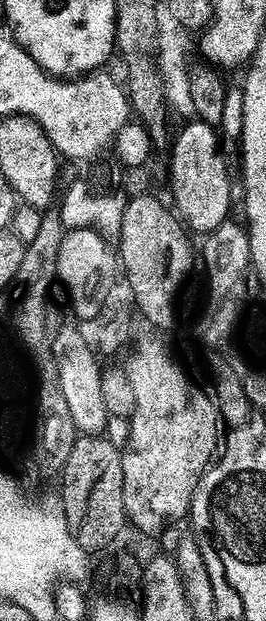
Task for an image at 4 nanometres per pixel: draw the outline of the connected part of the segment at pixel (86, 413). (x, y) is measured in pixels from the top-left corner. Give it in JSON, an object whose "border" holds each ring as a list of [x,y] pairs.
{"border":[[[72,321],[66,322],[58,331],[52,334],[51,350],[54,353],[56,367],[59,368],[61,391],[70,411],[70,418],[77,433],[99,434],[106,429],[109,416],[103,401],[101,378],[103,367],[98,367],[99,355],[90,351],[84,340],[80,338],[77,325]]]}

